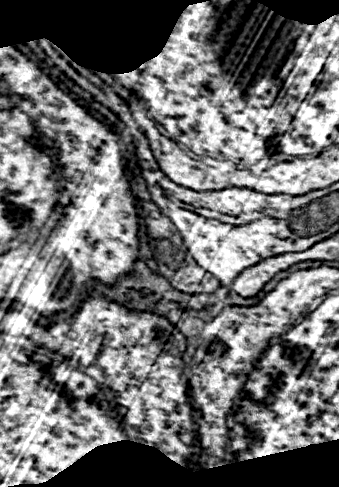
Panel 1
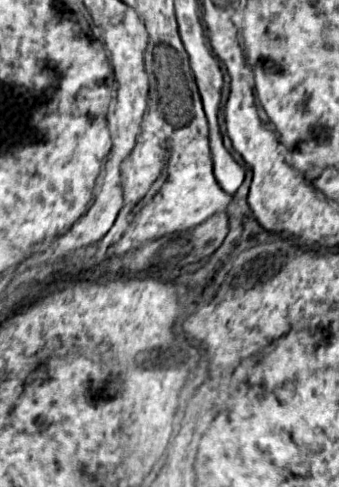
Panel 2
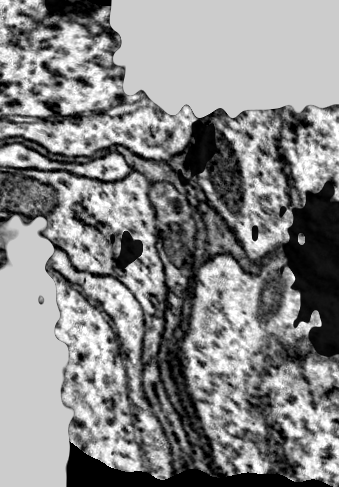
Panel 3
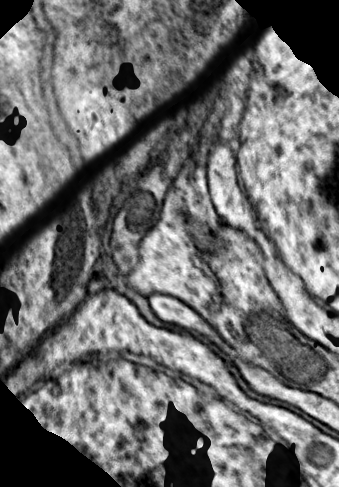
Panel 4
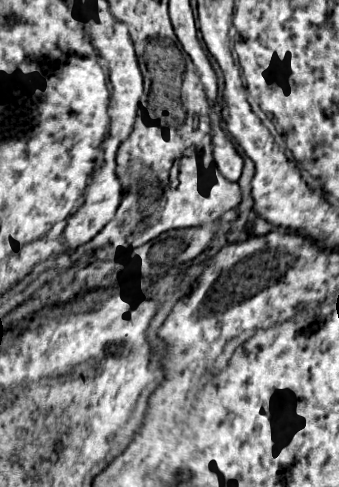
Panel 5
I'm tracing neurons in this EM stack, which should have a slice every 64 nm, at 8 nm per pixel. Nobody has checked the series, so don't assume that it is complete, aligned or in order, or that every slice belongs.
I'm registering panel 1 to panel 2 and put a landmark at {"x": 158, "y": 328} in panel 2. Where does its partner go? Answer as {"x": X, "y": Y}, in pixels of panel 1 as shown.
{"x": 86, "y": 253}

